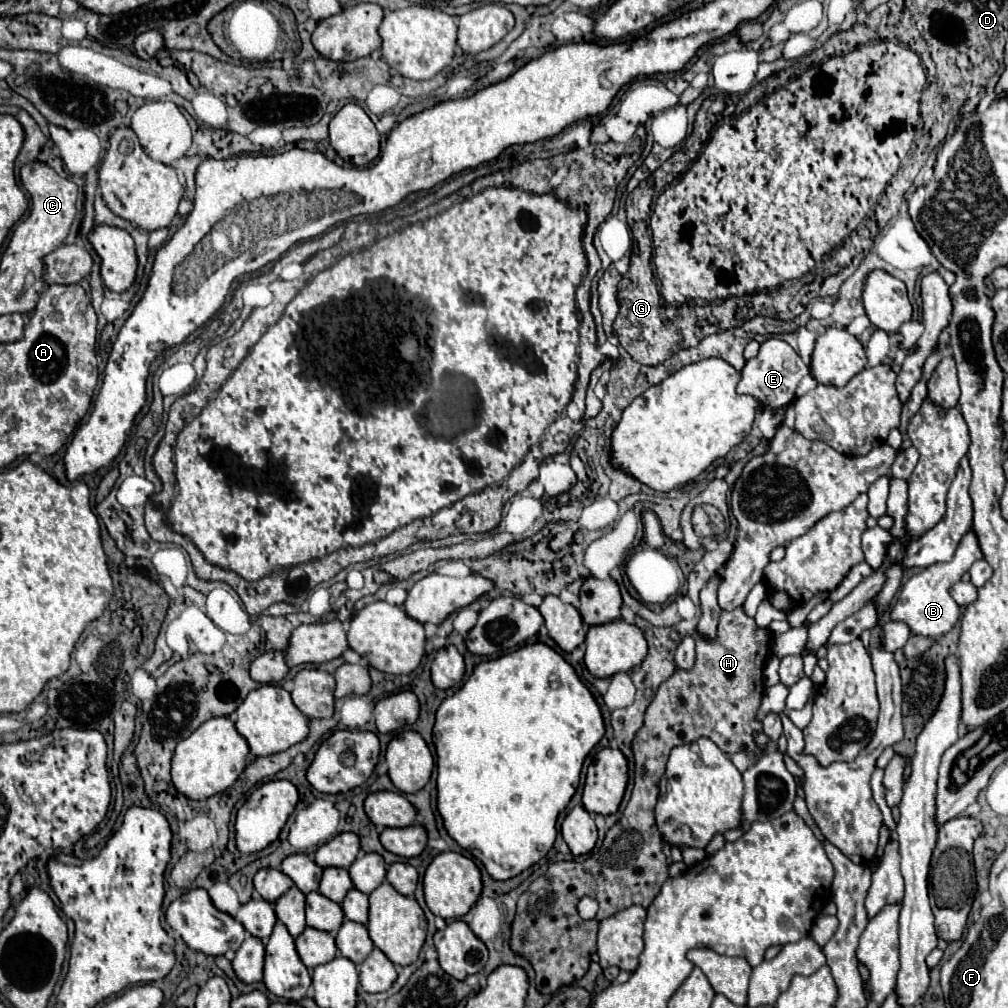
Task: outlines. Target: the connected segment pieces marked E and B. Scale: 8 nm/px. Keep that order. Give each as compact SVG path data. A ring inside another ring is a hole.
M770 337L760 345L758 355L754 359L746 361L744 369L740 371L738 393L754 395L766 407L772 407L774 411L780 411L780 409L786 409L788 403L792 403L798 381L808 373L810 373L808 367L802 363L798 353L786 341L782 341L778 337Z
M970 529L958 543L954 559L948 563L934 563L928 569L912 575L908 579L908 583L902 587L900 597L892 609L892 617L896 621L906 621L910 625L910 629L916 635L926 635L926 637L938 637L942 633L948 633L956 621L960 619L960 605L950 597L950 587L970 569L970 565L974 561L982 559L982 551L976 539L976 533Z

